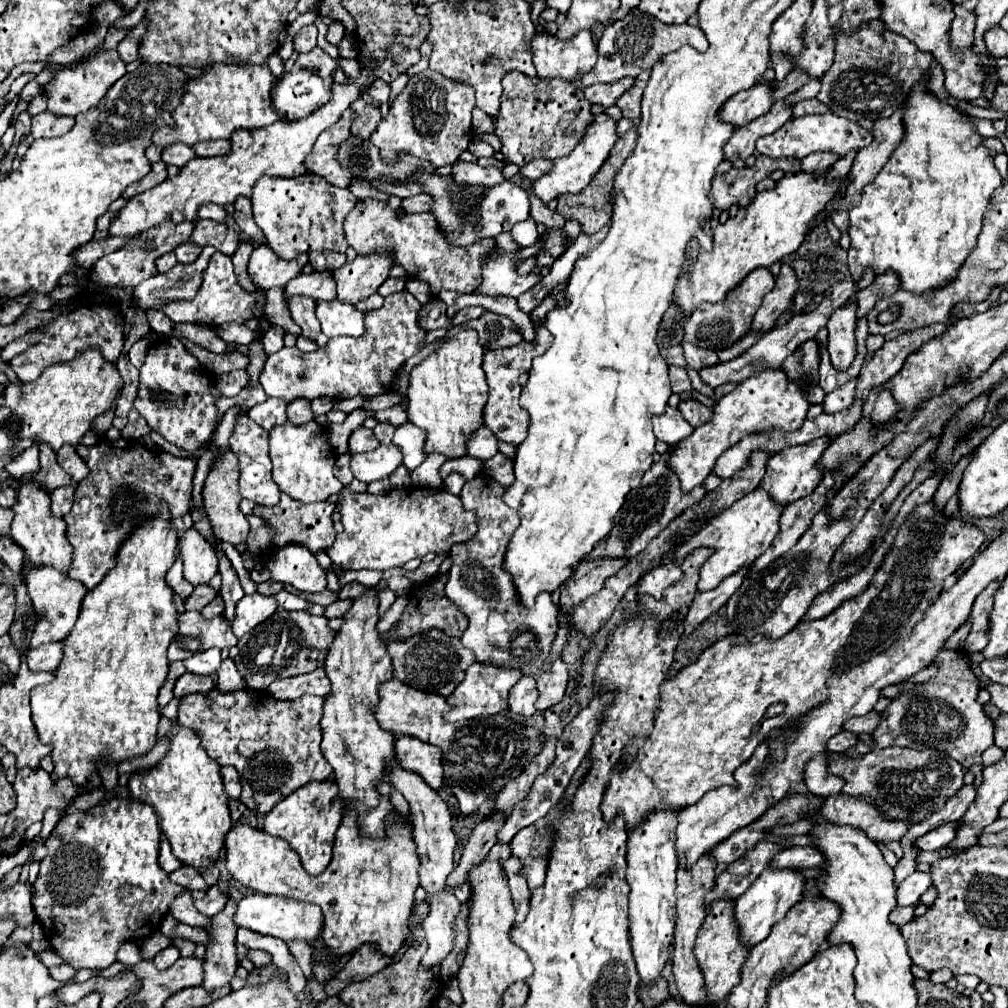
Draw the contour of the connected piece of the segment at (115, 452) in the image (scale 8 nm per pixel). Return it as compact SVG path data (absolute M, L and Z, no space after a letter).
M101 440L95 446L77 446L79 456L85 460L89 468L89 476L79 484L77 498L89 496L91 498L91 508L83 518L65 518L67 522L67 538L69 544L73 546L73 556L71 556L71 566L69 566L69 576L73 580L79 580L85 584L87 590L93 590L105 574L115 566L115 554L121 546L121 542L149 516L155 516L159 512L159 502L165 500L169 504L171 516L177 518L185 512L189 512L189 502L191 502L191 486L193 486L193 474L195 474L195 460L191 458L177 458L161 450L147 450L142 445L133 444L129 440Z

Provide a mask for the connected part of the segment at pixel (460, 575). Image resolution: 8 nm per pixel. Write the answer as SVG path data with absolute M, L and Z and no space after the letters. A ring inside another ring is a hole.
M481 474L465 482L459 496L467 510L477 512L479 532L469 542L451 548L453 566L449 570L445 592L469 618L469 628L461 636L463 646L475 652L479 664L519 664L523 674L537 676L539 700L535 706L537 710L547 710L561 702L567 688L567 668L563 660L555 660L543 670L543 664L547 664L549 658L549 648L557 636L559 610L551 596L537 596L531 610L517 604L517 590L513 588L511 576L503 570L503 558L513 532L519 528L519 516L503 502L503 492L505 486L495 480L481 482ZM491 616L499 618L499 630L489 630Z

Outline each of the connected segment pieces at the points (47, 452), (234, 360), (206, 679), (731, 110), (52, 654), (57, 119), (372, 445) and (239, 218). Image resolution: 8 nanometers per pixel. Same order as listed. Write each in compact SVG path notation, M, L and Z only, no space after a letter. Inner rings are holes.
M47 444L39 446L39 462L40 470L34 478L35 482L41 484L45 490L51 492L51 490L55 490L59 486L71 484L69 474L63 472L63 469L57 462L56 453Z
M179 338L179 340L185 344L187 352L193 354L201 362L201 366L214 375L241 370L241 368L247 368L247 364L249 364L249 358L239 352L227 352L217 356L217 354L201 348L199 344L193 344L191 340L185 340L185 338Z
M185 672L177 682L175 682L175 698L183 698L193 692L209 692L211 688L217 686L215 676L197 676L191 672Z
M771 82L737 92L727 100L727 104L723 104L721 120L725 120L727 124L733 124L735 128L745 126L751 120L757 120L759 116L769 112L769 108L773 106L771 94L773 94Z
M51 642L51 644L43 644L39 648L29 648L27 650L27 666L33 672L53 672L63 656L63 642Z
M41 112L37 116L33 116L33 128L31 128L31 136L33 138L55 138L61 136L65 132L69 132L75 124L75 118L71 116L57 116L53 112Z
M365 426L357 428L349 438L349 452L369 452L369 450L375 450L375 448L377 448L377 438Z
M239 196L233 206L235 206L233 218L235 218L239 230L241 230L243 234L247 234L249 240L253 240L253 242L257 242L257 244L263 244L263 242L265 242L265 236L263 236L261 228L257 228L255 220L253 220L253 216L251 216L251 200Z

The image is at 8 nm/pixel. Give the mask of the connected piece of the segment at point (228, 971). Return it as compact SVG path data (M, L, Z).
M229 898L229 904L211 918L207 934L207 954L205 954L205 982L207 990L215 990L223 984L229 984L237 970L237 956L235 956L235 936L237 926L233 924L233 912L237 910L237 902Z

